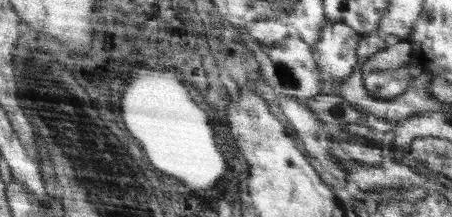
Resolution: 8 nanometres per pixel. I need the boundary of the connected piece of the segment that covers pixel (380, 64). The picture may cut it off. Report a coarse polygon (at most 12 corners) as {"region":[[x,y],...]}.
{"region":[[400,43],[369,56],[361,66],[366,74],[399,70],[410,62],[412,43]]}

